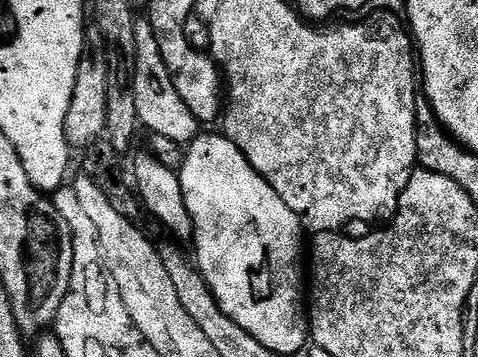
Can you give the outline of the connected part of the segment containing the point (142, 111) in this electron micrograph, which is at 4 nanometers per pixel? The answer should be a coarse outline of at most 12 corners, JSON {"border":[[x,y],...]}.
{"border":[[148,17],[135,21],[133,91],[149,134],[188,144],[198,120],[163,64]]}

